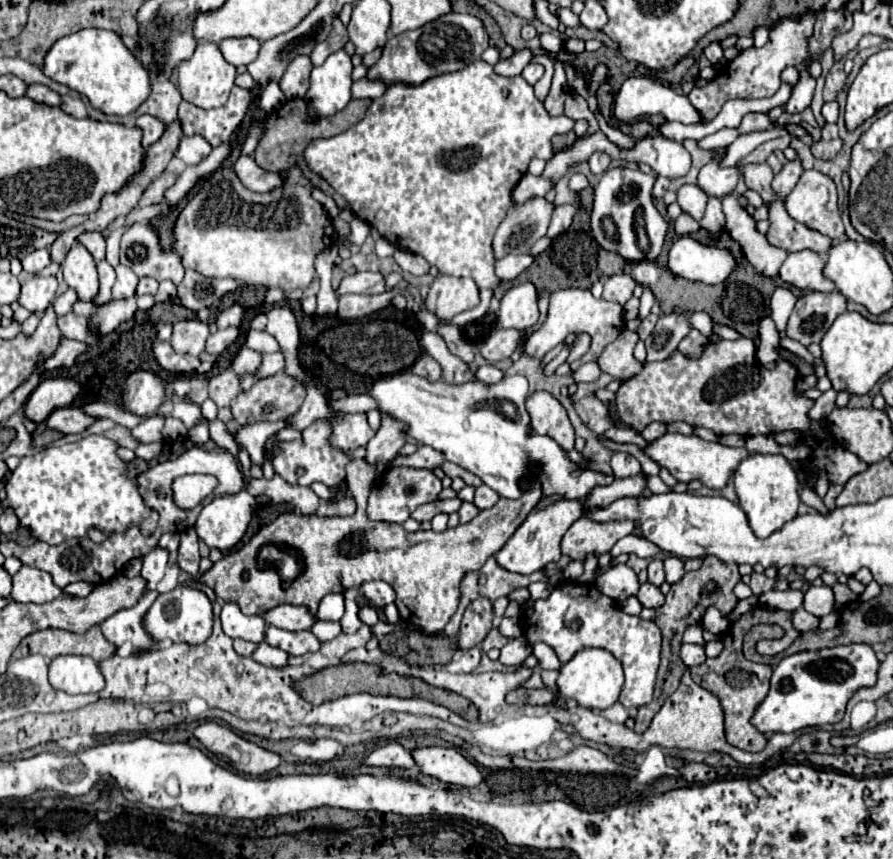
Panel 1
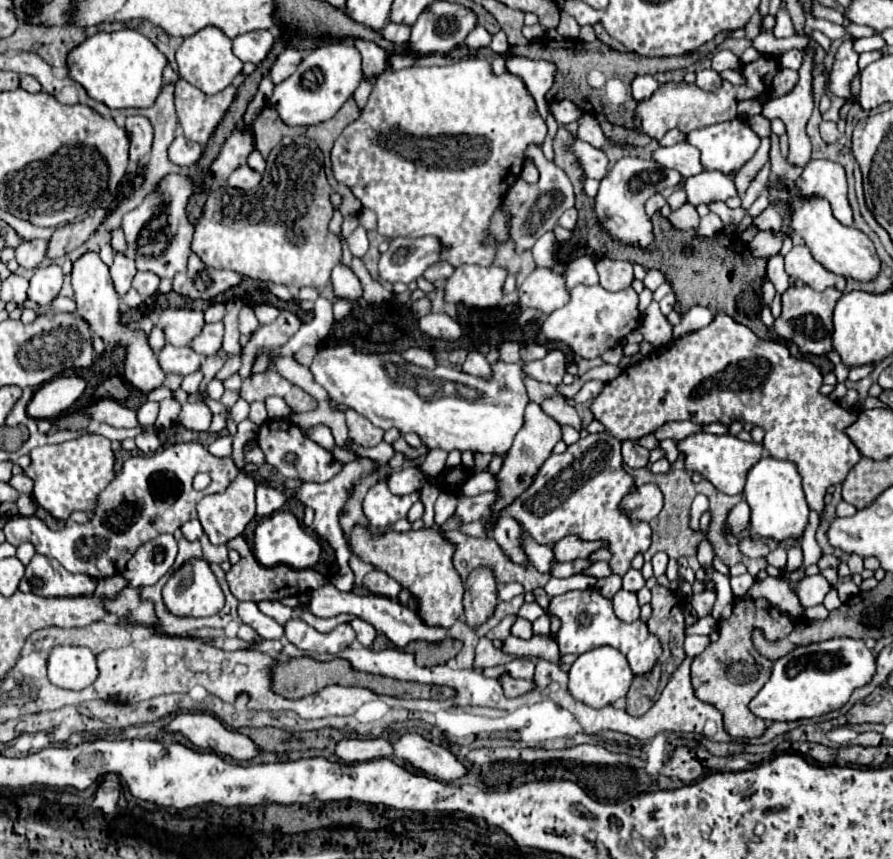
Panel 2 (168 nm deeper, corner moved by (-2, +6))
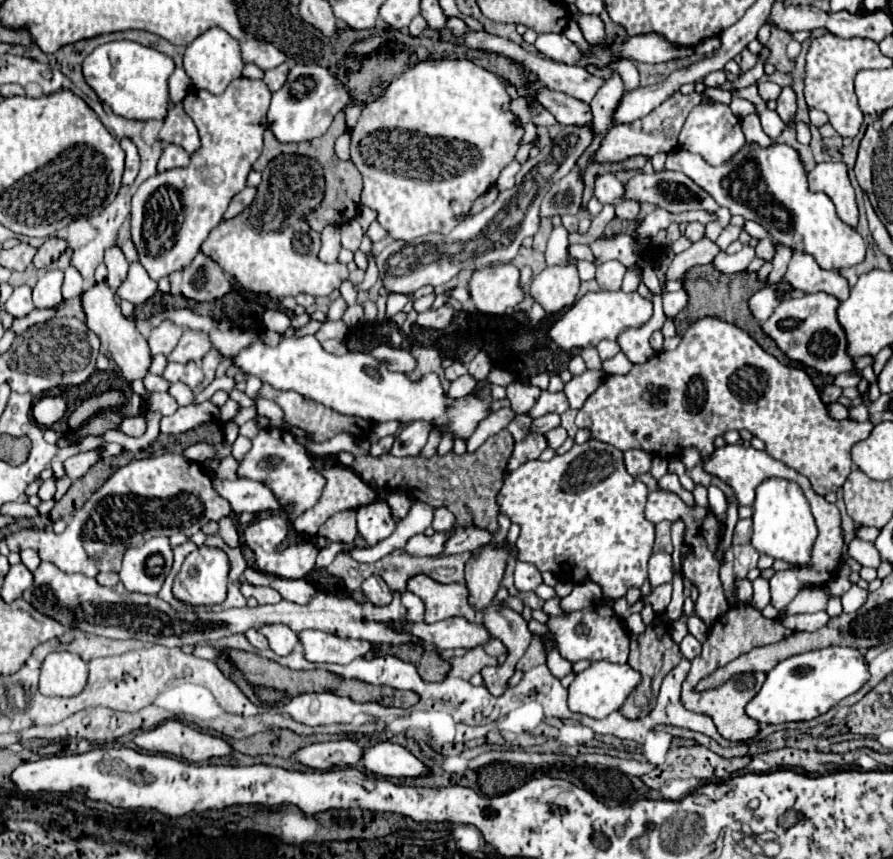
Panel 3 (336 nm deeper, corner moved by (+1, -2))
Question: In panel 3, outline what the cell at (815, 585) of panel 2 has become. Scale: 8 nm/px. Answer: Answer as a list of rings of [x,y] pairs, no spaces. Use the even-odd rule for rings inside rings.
[[[834,578],[830,580],[826,586],[822,586],[822,590],[828,594],[828,596],[842,596],[844,592],[848,592],[848,588],[852,586],[852,582],[848,578]]]

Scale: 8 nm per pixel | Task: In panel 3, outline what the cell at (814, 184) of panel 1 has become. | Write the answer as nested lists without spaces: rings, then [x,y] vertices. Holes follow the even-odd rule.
[[[824,162],[824,164],[816,164],[816,168],[812,172],[808,172],[808,182],[810,182],[810,190],[812,192],[824,192],[830,200],[834,200],[836,204],[836,214],[840,216],[842,222],[846,222],[848,226],[856,228],[858,224],[858,206],[856,206],[856,194],[854,188],[850,184],[848,178],[848,166],[844,162]]]

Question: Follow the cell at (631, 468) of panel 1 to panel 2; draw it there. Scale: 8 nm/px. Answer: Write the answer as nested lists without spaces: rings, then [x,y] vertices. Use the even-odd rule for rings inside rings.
[[[631,440],[623,442],[621,454],[623,454],[623,462],[629,468],[645,468],[647,462],[649,462],[649,450],[639,446],[637,442],[631,442]]]

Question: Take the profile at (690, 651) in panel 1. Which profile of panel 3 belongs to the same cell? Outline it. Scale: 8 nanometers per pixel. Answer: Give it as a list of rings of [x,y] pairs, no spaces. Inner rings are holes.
[[[686,634],[684,640],[680,642],[680,652],[684,658],[688,660],[694,660],[700,652],[702,652],[702,644],[692,636],[692,634]]]

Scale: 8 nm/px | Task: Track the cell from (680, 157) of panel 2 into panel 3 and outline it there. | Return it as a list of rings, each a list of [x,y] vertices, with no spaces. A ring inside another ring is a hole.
[[[748,142],[742,150],[738,150],[734,162],[722,166],[710,166],[702,156],[686,150],[672,150],[666,160],[666,170],[684,172],[720,206],[726,206],[732,214],[740,214],[744,220],[762,224],[776,242],[792,250],[798,250],[800,246],[826,270],[838,272],[840,268],[848,268],[864,260],[866,246],[862,236],[838,218],[834,204],[826,194],[810,192],[798,150],[788,144],[762,148]]]

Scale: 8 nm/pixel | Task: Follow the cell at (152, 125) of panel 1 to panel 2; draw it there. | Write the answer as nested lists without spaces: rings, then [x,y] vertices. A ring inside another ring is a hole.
[[[129,116],[125,128],[131,134],[129,158],[131,162],[141,162],[153,146],[153,126],[145,116]]]

